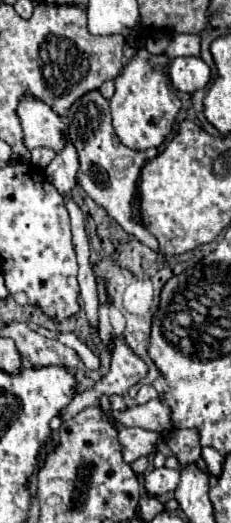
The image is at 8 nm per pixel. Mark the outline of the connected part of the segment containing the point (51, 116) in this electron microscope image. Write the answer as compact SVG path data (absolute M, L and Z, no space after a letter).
M22 96L20 104L16 108L16 114L22 122L22 130L24 130L24 138L26 138L24 142L30 150L36 146L46 146L56 152L62 150L64 122L46 102Z

